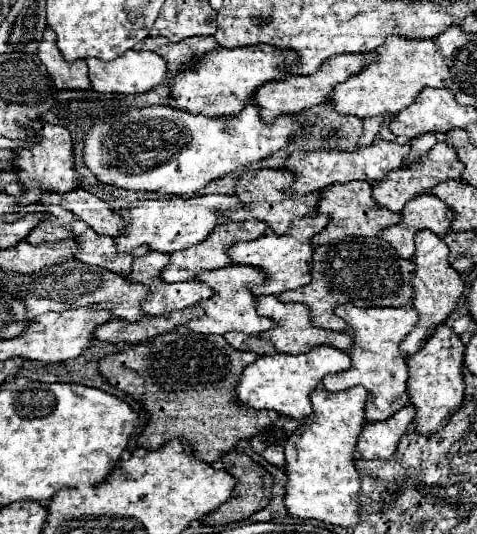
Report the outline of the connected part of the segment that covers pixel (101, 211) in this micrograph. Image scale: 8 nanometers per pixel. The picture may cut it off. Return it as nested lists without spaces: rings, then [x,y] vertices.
[[[77,188],[65,194],[59,192],[45,192],[41,194],[41,204],[59,204],[65,210],[73,212],[79,220],[83,220],[87,226],[91,226],[97,234],[105,236],[117,236],[121,232],[121,226],[125,226],[123,218],[117,216],[107,202],[99,200],[95,194]]]

